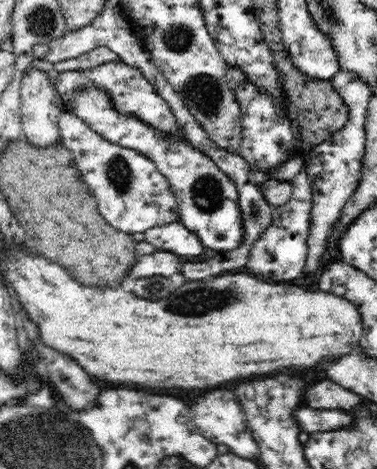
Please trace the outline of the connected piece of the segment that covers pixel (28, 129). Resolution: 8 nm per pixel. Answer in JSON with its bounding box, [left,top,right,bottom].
[20,69,64,146]

